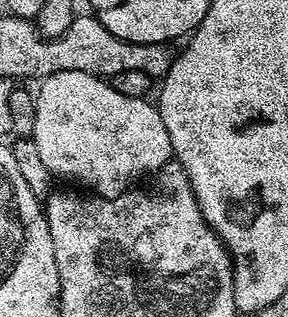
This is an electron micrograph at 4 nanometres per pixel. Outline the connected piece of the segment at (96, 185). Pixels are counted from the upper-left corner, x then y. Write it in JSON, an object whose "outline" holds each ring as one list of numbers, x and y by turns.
{"outline":[[85,71,54,73,42,78,38,85,39,89,35,93,37,119,33,139,45,167,49,167,56,178,68,177,71,181,80,181,88,185,83,187,100,197,117,197,128,192,138,182,135,181,138,177,154,175,161,166,172,160,169,131,165,131,159,110,152,102,150,105,150,100,121,95,121,91,112,87,110,80,94,77]]}

